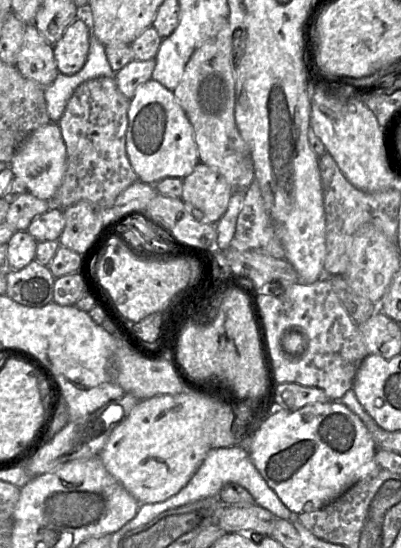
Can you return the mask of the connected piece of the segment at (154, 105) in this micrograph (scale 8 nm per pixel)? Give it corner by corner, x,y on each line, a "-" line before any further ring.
150,79
140,85
130,100
126,152
138,180
156,184
166,177
184,179
199,161
194,129
173,91

